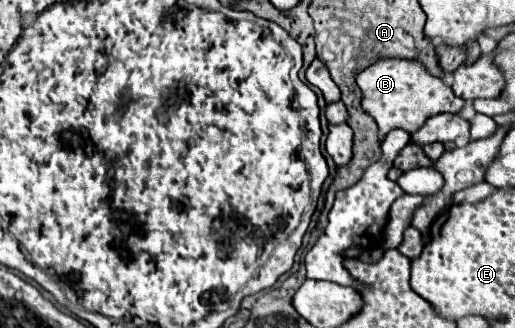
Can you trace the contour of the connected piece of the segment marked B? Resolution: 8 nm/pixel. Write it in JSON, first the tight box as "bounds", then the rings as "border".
{"bounds":[357,60,465,140],"border":[[[381,60],[357,76],[357,86],[363,92],[363,110],[375,118],[381,140],[391,128],[405,128],[413,134],[431,116],[441,112],[461,112],[465,106],[465,100],[455,96],[451,86],[441,78],[427,74],[423,64],[415,60]]]}

